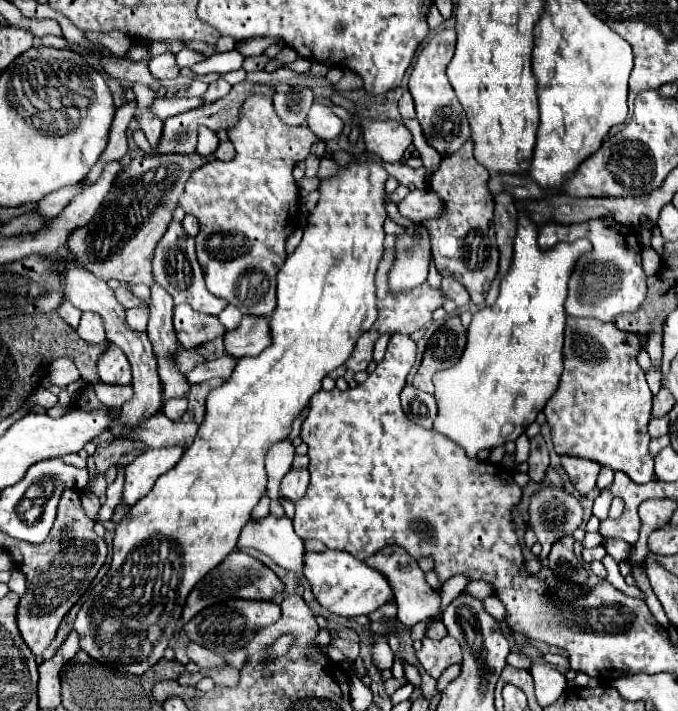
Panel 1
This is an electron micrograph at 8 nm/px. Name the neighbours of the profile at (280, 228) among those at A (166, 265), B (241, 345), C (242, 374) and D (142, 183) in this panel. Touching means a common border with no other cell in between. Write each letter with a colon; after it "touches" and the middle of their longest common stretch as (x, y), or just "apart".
A: touches (203, 274)
B: touches (255, 314)
C: touches (276, 286)
D: touches (188, 179)

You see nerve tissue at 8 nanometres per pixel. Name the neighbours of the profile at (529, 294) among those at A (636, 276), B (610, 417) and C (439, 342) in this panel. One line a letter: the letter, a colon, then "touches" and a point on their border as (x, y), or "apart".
A: touches (574, 263)
B: touches (563, 364)
C: touches (453, 364)

